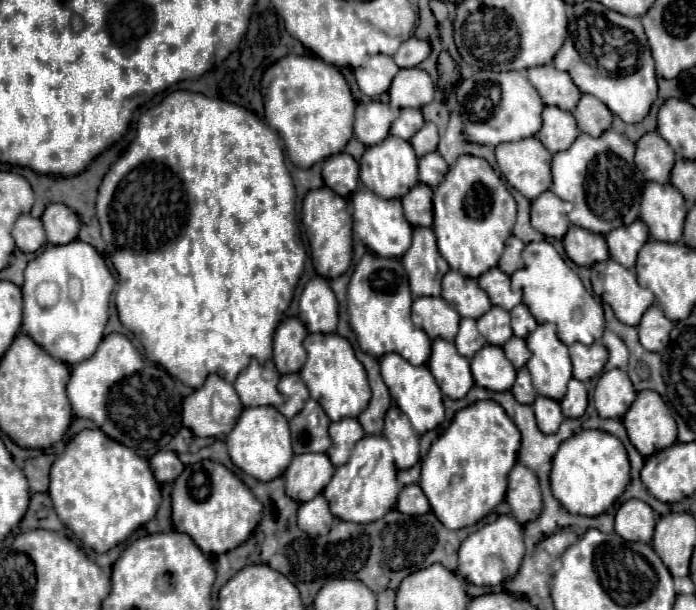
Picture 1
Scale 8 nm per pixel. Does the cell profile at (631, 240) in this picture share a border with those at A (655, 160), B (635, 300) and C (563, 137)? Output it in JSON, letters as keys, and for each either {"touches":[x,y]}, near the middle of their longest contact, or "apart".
{"A":"apart","B":{"touches":[620,263]},"C":"apart"}

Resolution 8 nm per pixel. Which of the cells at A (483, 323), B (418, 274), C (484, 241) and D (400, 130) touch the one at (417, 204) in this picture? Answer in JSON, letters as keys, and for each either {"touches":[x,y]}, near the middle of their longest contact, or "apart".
{"A":"apart","B":{"touches":[423,225]},"C":{"touches":[431,208]},"D":"apart"}

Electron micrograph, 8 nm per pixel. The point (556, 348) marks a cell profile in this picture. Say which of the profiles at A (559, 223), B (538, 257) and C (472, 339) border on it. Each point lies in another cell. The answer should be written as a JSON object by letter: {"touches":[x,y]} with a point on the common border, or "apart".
{"A":"apart","B":{"touches":[556,331]},"C":"apart"}

